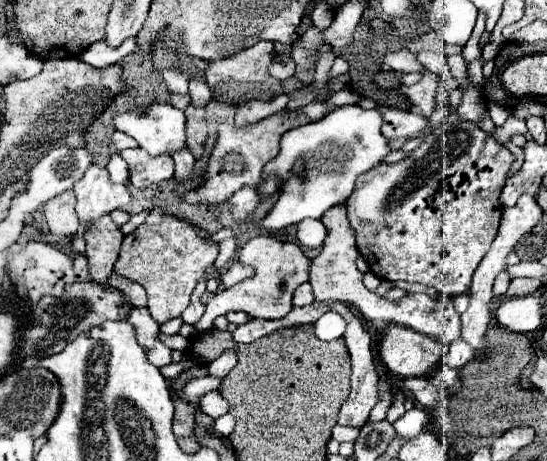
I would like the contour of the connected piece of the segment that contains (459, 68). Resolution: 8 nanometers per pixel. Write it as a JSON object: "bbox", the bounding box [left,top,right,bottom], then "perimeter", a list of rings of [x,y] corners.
{"bbox":[448,54,467,85],"perimeter":[[[461,54],[449,56],[448,65],[453,76],[457,79],[459,85],[462,83],[466,83],[467,66]]]}

